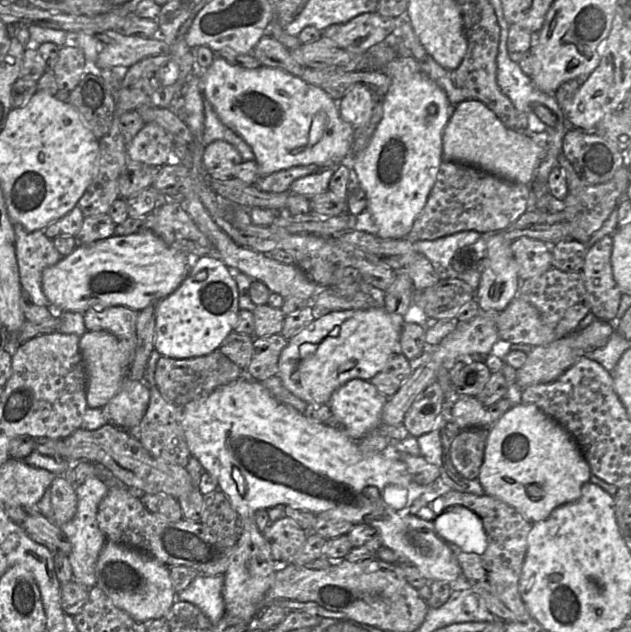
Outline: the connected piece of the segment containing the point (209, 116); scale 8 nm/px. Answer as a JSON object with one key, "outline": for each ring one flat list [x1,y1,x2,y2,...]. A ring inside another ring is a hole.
{"outline":[[204,98,204,145,208,145,215,140,224,140,233,145,240,153,243,161,255,160,251,147,232,129,224,125,211,104]]}

